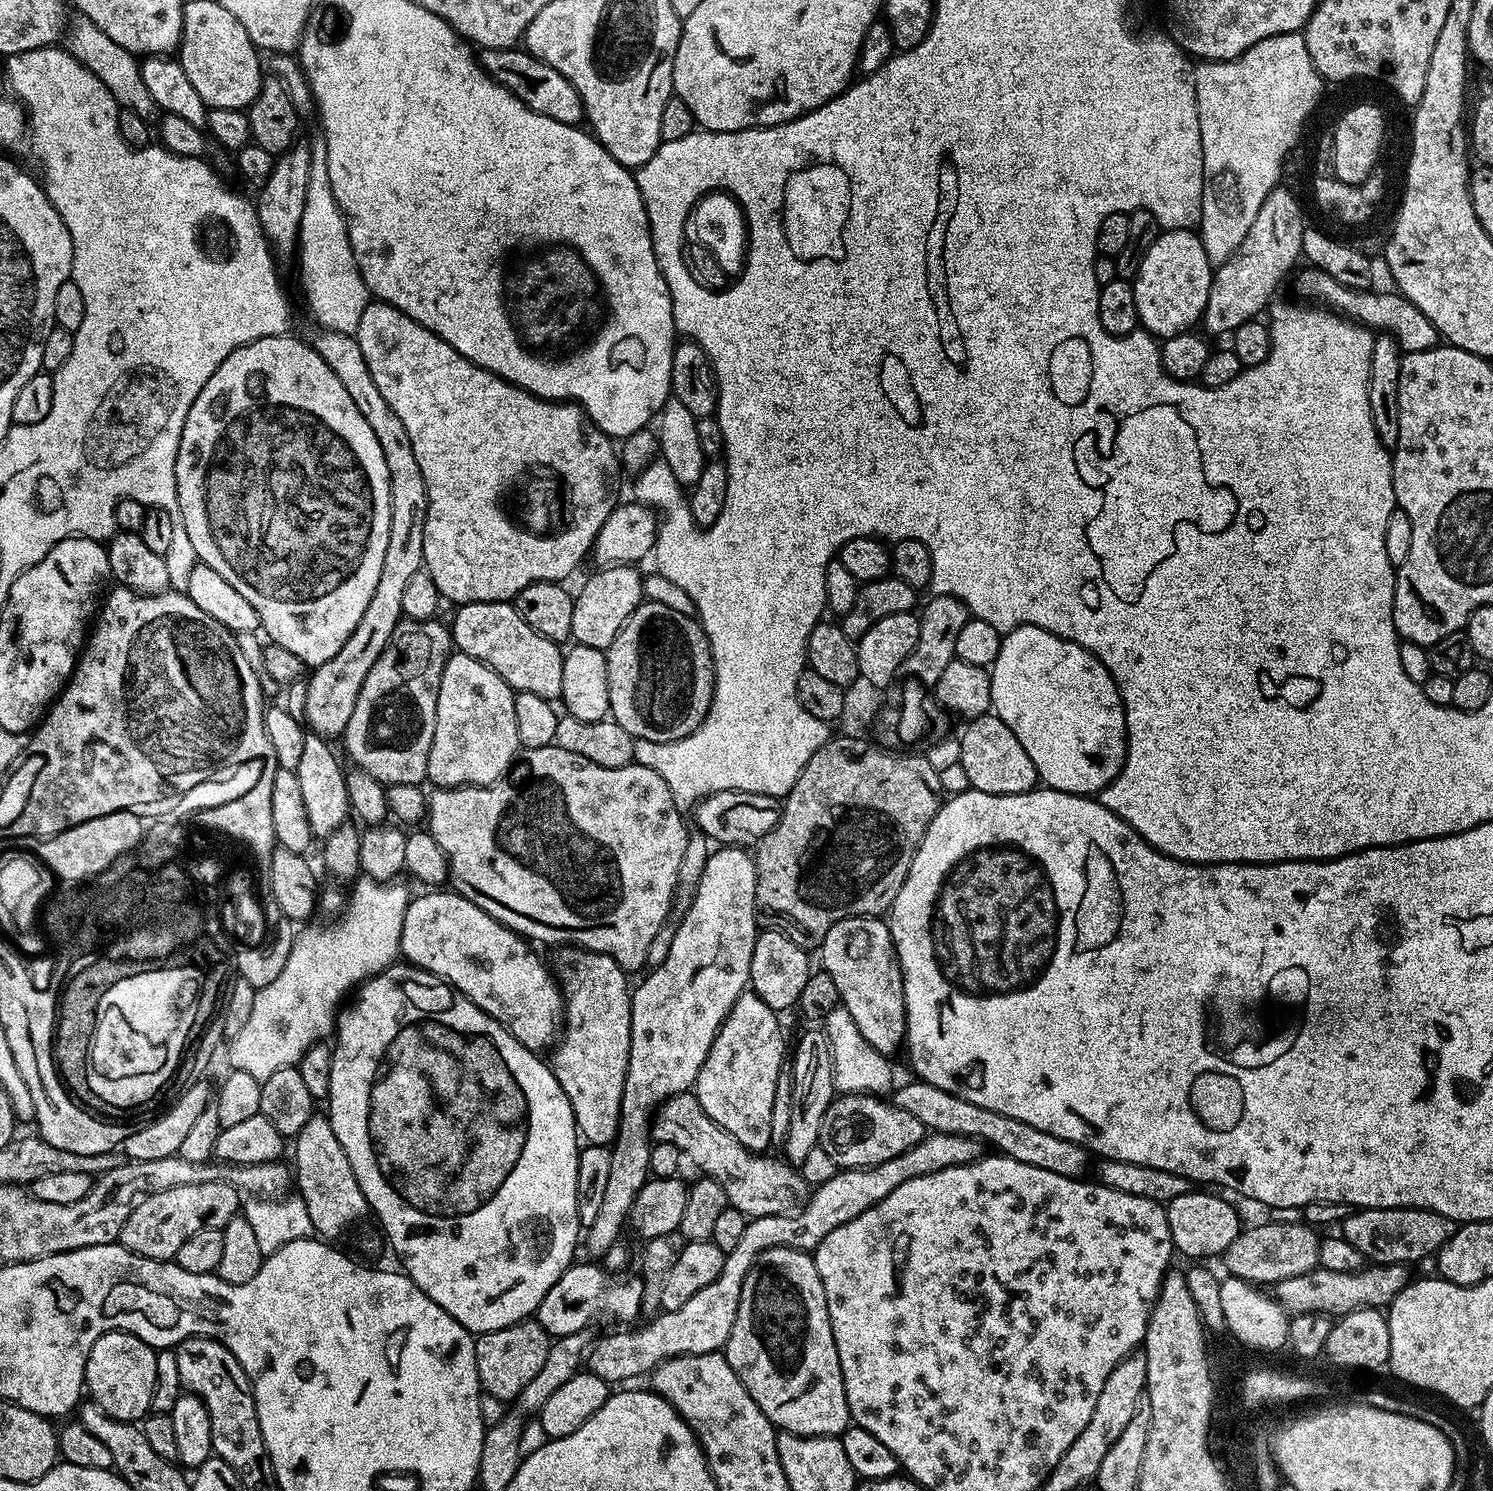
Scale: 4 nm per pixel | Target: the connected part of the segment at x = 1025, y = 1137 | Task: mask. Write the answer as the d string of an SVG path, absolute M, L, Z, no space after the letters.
M912 1078L909 1084L904 1084L899 1088L900 1085L891 1093L891 1103L897 1108L906 1110L906 1114L914 1114L914 1118L918 1118L918 1122L922 1122L925 1129L942 1134L958 1134L966 1138L974 1138L979 1140L981 1145L988 1147L989 1144L992 1147L989 1149L995 1150L1001 1156L1009 1156L1018 1162L1026 1162L1026 1166L1038 1166L1038 1170L1050 1170L1050 1174L1062 1174L1073 1178L1085 1175L1084 1171L1088 1168L1090 1153L1081 1144L1066 1142L1066 1138L1054 1138L1054 1134L1034 1130L1034 1126L1026 1122L1018 1122L1018 1118L1006 1118L1006 1114L998 1114L998 1110L986 1110L982 1106L974 1106L974 1102L966 1102L966 1098L958 1098L946 1090L938 1090L938 1086L930 1086L925 1080L919 1078Z

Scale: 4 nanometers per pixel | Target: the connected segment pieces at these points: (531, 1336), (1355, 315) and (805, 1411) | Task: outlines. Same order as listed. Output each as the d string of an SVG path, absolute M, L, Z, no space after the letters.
M535 1318L519 1320L517 1324L506 1326L502 1330L490 1330L479 1333L475 1337L476 1365L481 1389L489 1392L492 1400L505 1402L515 1401L516 1397L530 1386L531 1380L542 1370L546 1362L546 1354L550 1350L552 1340L546 1330Z
M1311 266L1305 269L1305 272L1295 273L1295 276L1297 275L1296 288L1302 295L1312 299L1309 301L1337 314L1343 314L1355 323L1363 324L1369 330L1394 337L1400 343L1401 353L1430 350L1437 347L1438 333L1434 322L1430 322L1430 318L1426 318L1426 314L1422 314L1422 310L1418 310L1418 306L1414 306L1414 302L1410 302L1404 296L1395 291L1392 291L1393 293L1376 292L1377 290L1361 290L1342 286L1342 282L1334 282L1334 278L1330 278L1330 274L1322 270Z
M771 1248L754 1262L742 1282L734 1326L722 1351L773 1428L793 1432L795 1436L839 1437L850 1427L842 1366L826 1306L826 1290L822 1278L818 1278L816 1261L809 1253L796 1248Z

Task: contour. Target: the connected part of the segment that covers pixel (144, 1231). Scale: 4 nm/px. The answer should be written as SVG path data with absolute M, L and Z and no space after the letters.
M221 1180L174 1186L174 1190L156 1192L134 1206L130 1218L126 1218L122 1226L119 1243L134 1254L151 1260L172 1260L186 1238L191 1238L197 1230L203 1228L223 1229L241 1208L241 1193Z

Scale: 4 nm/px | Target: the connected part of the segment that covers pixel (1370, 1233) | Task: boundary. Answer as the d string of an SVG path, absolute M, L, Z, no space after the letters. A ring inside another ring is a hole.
M1357 1208L1342 1222L1342 1236L1373 1265L1403 1264L1435 1257L1458 1227L1457 1221L1425 1208Z

